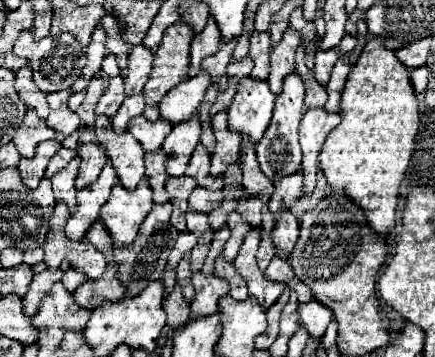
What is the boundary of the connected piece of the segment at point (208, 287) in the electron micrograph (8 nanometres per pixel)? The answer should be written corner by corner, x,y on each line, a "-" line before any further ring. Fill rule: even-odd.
195,272
193,286
195,286
195,298
191,302
189,318
215,314
221,296
229,294
229,284
223,278
217,278
215,274
205,276
203,272

